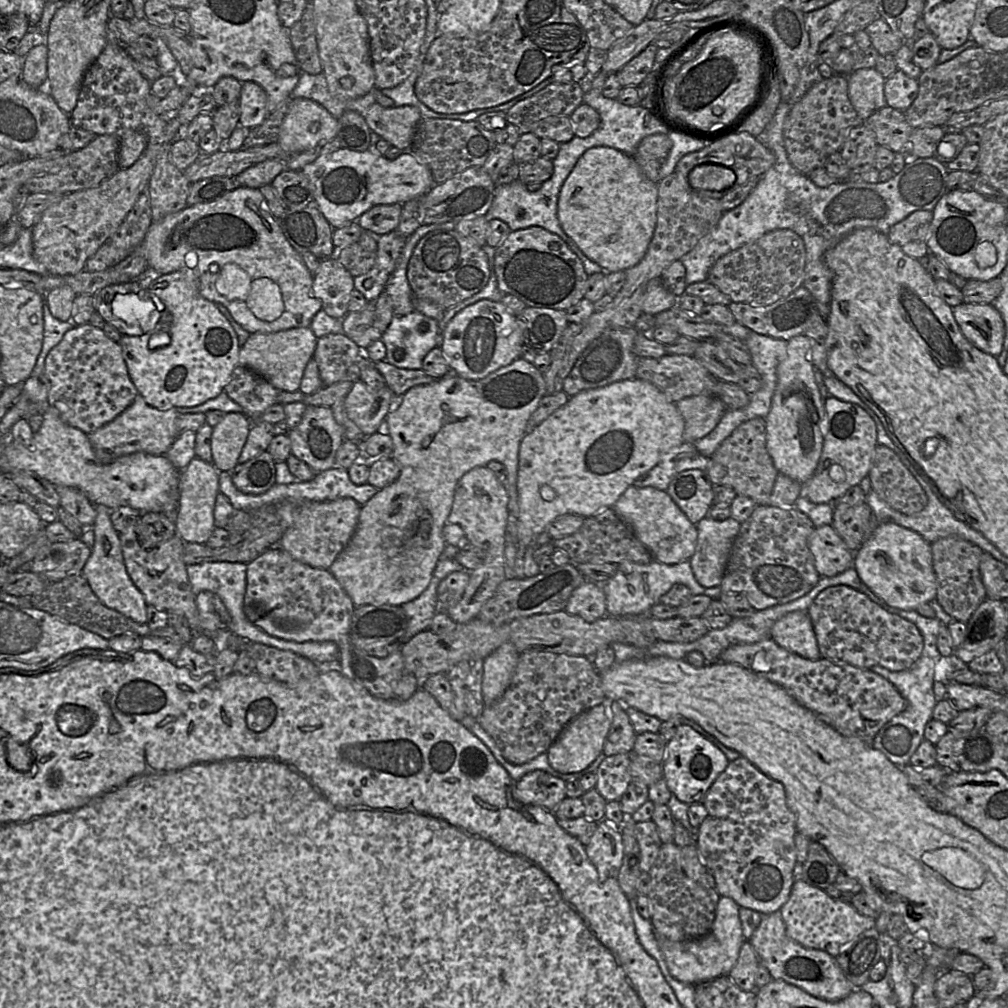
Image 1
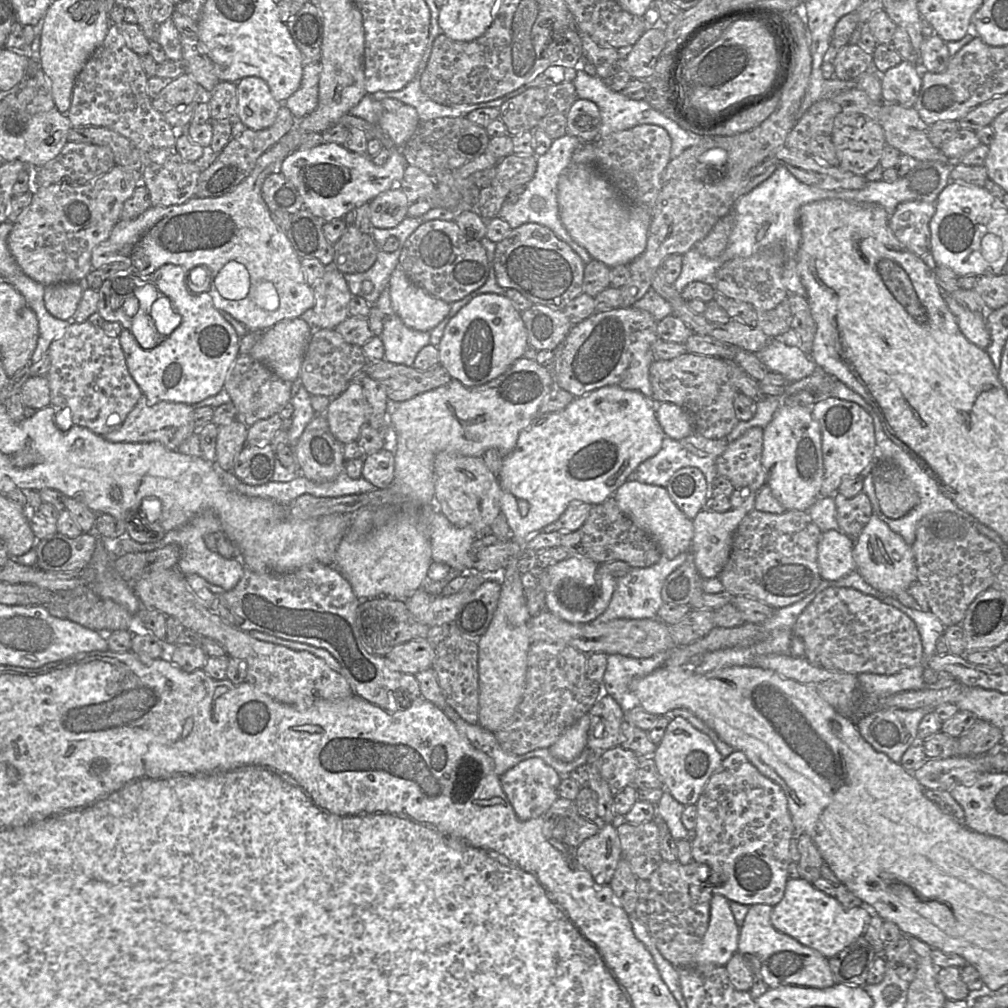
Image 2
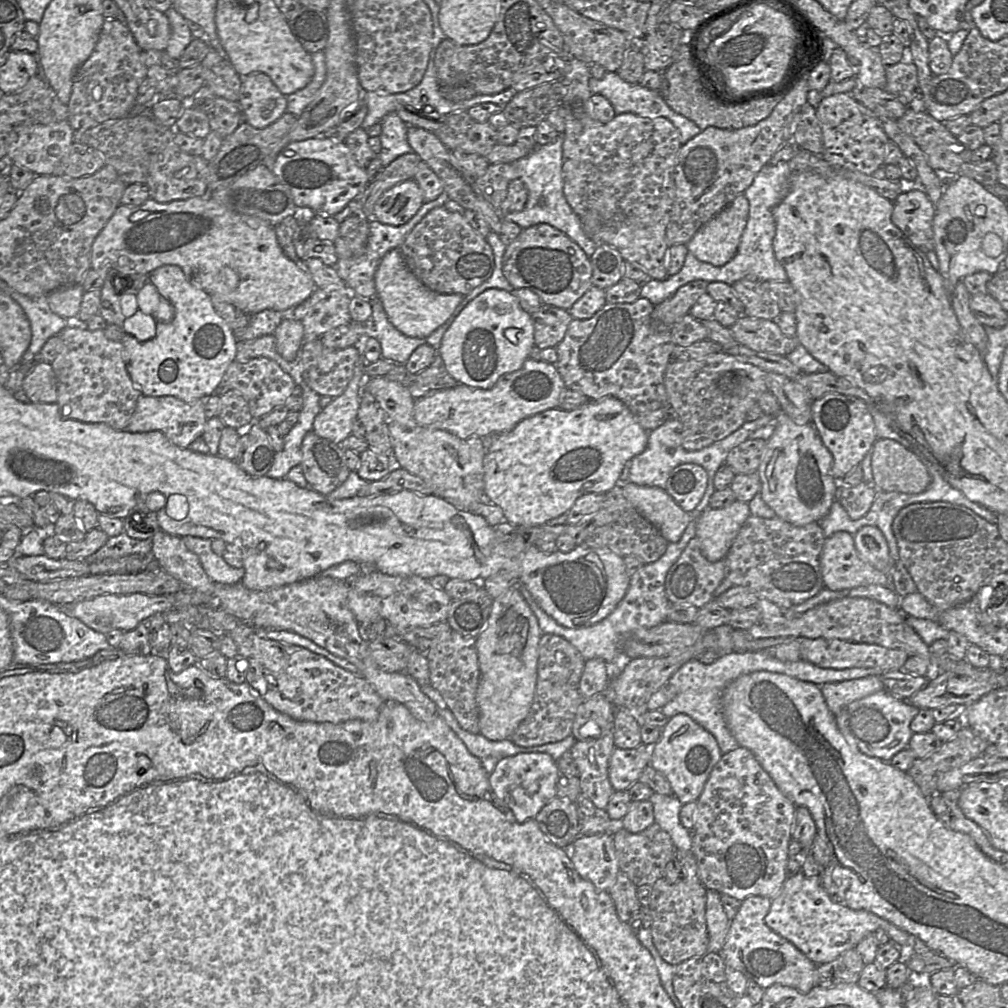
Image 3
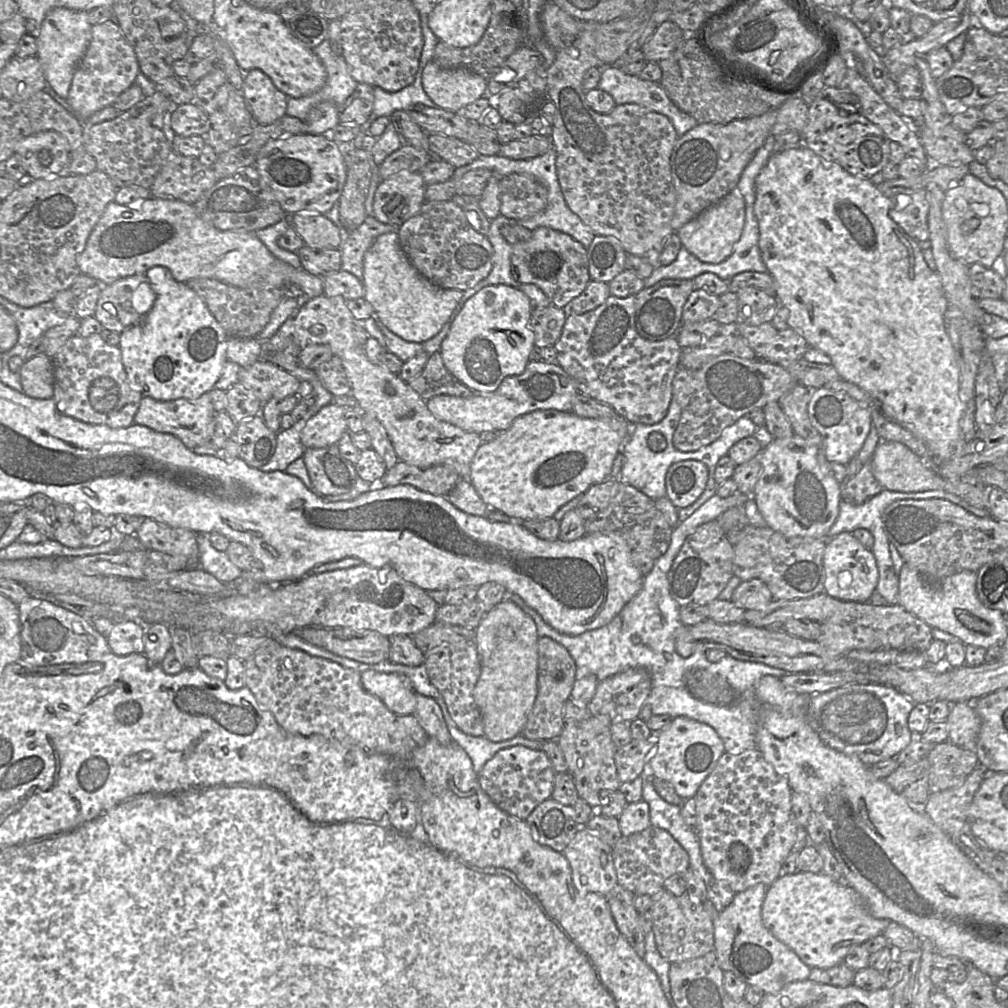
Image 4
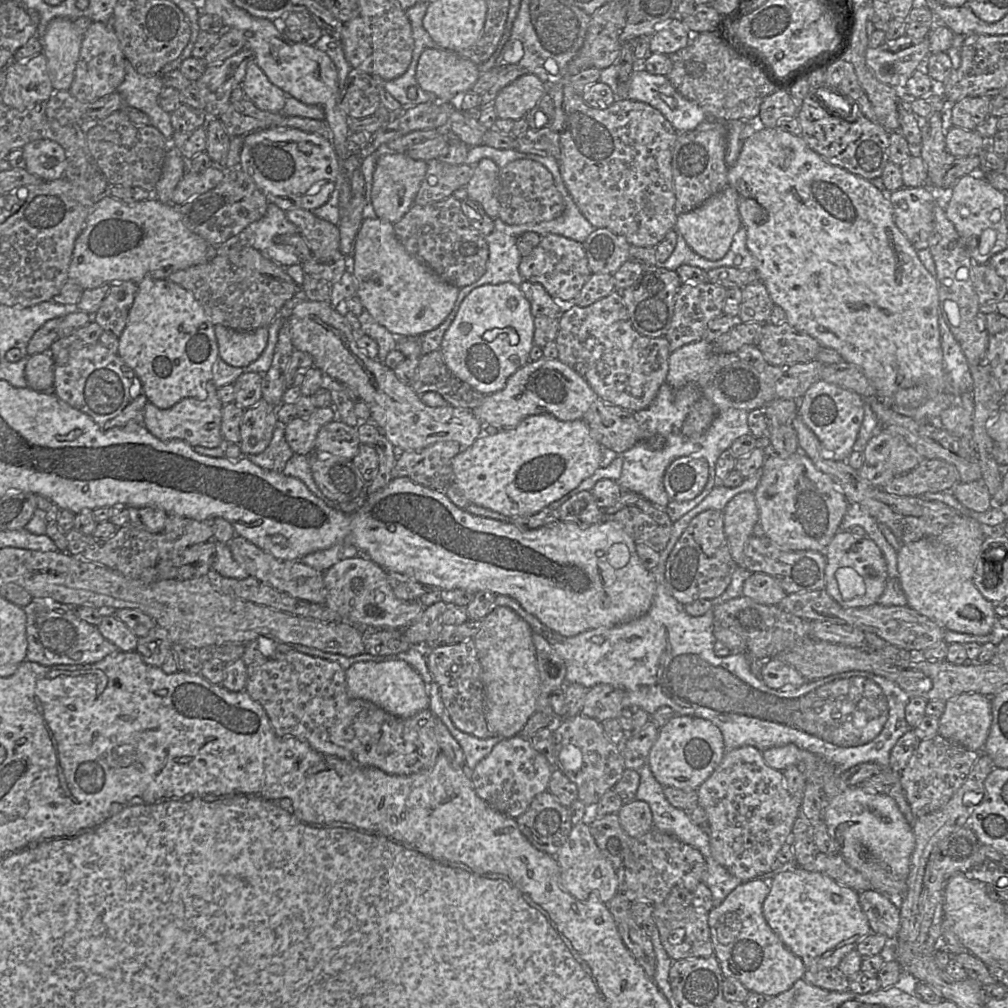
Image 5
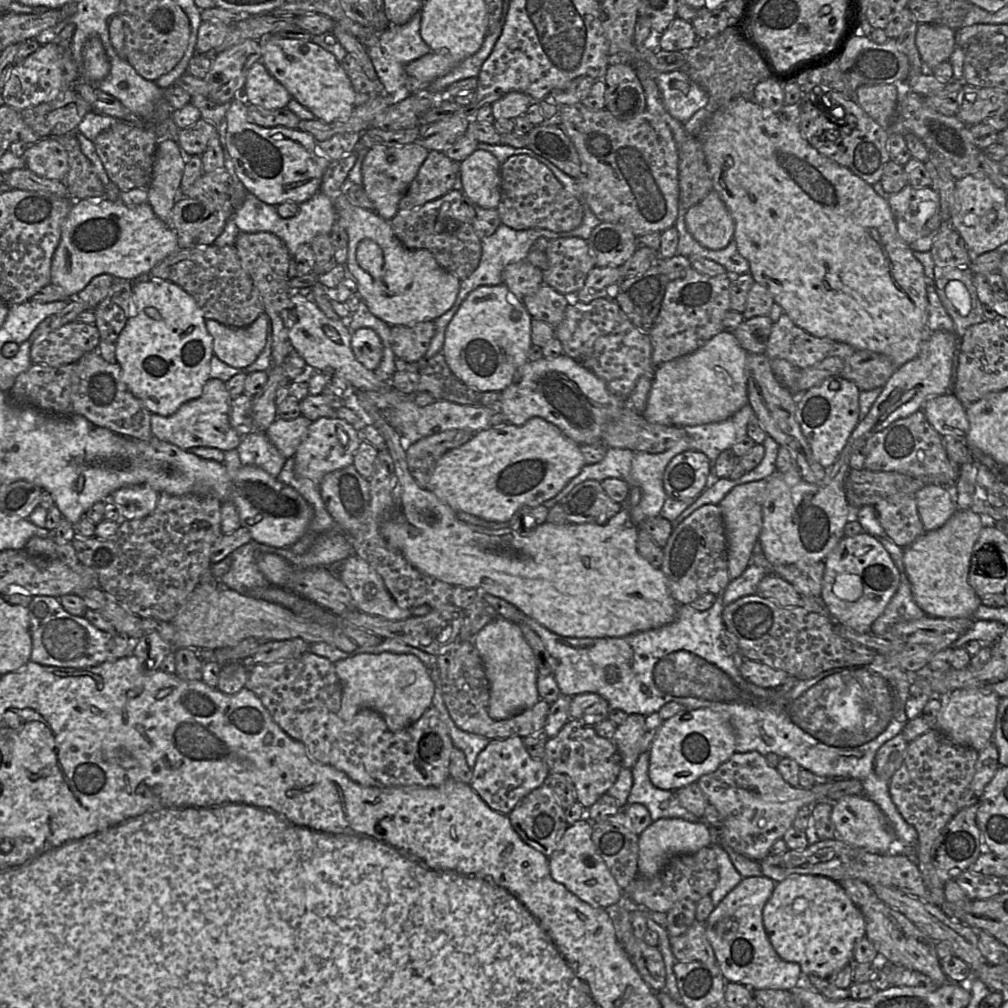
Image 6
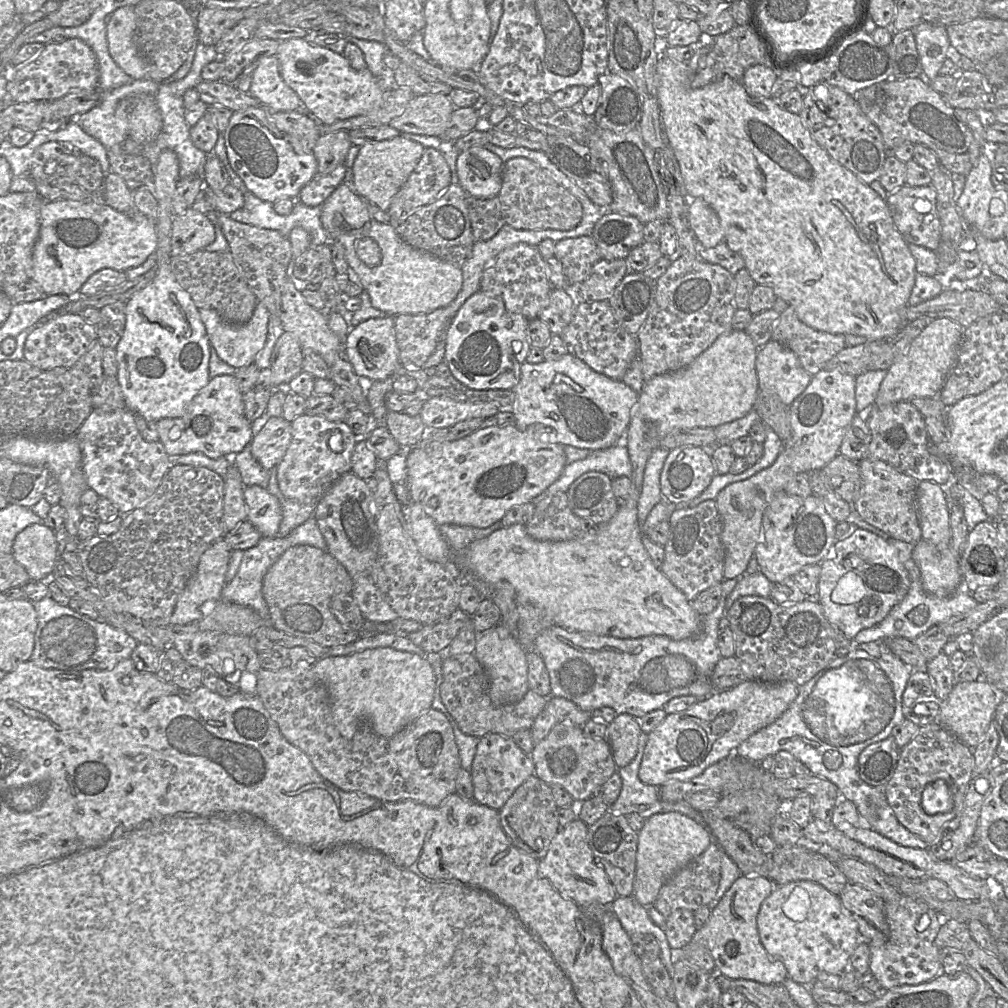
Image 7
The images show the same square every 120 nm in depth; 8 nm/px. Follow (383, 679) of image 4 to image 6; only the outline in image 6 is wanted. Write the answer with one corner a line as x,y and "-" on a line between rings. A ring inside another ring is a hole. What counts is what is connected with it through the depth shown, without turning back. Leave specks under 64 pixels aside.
362,653
334,663
340,681
340,717
351,720
363,708
379,712
391,731
399,731
417,721
432,706
434,684
425,664
413,654

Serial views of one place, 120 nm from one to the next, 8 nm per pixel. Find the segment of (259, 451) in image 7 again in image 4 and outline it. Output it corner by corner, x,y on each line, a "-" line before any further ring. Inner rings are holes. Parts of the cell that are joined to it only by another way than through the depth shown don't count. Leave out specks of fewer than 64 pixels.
337,404
323,406
311,417
301,432
301,442
305,448
323,448
337,445
342,435
348,431
345,408

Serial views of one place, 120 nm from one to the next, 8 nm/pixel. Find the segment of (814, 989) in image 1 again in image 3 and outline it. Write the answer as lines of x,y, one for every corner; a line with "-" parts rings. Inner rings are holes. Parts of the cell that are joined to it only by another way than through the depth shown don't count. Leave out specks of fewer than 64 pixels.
749,896
744,899
735,918
730,922
725,944
719,954
727,967
742,972
748,980
756,982
763,989
779,984
807,993
818,986
818,965
767,926
765,917
770,906
771,899
767,897

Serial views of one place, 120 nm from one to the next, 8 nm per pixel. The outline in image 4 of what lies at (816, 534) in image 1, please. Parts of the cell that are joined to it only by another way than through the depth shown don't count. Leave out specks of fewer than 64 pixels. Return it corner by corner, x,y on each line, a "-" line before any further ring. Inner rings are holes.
851,533
828,538
823,555
824,592
838,600
867,602
878,583
878,567
872,550
865,548

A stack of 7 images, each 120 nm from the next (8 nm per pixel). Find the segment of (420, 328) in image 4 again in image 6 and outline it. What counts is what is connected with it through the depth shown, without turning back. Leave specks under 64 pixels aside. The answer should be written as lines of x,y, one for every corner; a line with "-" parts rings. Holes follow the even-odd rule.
345,190
333,202
336,220
348,234
346,271
356,281
357,293
374,316
390,326
414,325
434,321
453,306
461,280
444,270
430,251
405,247
394,234
389,221
381,218
375,211
354,206
348,200
-
363,239
376,242
383,251
384,264
380,277
370,275
357,262
357,246

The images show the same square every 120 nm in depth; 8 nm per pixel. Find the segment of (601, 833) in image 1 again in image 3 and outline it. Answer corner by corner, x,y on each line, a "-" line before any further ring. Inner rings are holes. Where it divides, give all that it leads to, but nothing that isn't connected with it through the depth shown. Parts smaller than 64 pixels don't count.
595,834
578,836
567,848
576,872
585,880
590,881
597,890
609,892
620,872
617,856
613,847
613,835

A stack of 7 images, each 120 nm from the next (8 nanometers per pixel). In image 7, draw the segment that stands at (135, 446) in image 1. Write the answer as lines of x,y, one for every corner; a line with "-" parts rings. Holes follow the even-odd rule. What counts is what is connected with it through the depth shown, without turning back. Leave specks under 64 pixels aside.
235,375
210,378
205,388
192,400
185,413
177,418
162,418
156,422
159,441
167,454
179,456
202,453
217,459
233,459
252,440
252,424
245,415
243,393

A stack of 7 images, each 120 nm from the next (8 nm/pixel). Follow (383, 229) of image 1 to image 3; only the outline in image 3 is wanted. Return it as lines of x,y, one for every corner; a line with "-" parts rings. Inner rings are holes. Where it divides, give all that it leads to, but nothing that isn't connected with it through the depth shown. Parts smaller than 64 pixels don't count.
414,179
386,190
376,201
372,218
382,224
400,226
410,220
424,202
423,192

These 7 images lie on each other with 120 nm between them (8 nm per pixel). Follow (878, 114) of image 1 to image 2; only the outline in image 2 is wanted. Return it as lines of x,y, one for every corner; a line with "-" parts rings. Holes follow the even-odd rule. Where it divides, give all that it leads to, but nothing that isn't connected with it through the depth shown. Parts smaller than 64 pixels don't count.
882,102
878,122
883,128
886,145
902,154
917,161
951,162
940,148
932,145
928,137
929,126
922,121
914,107

